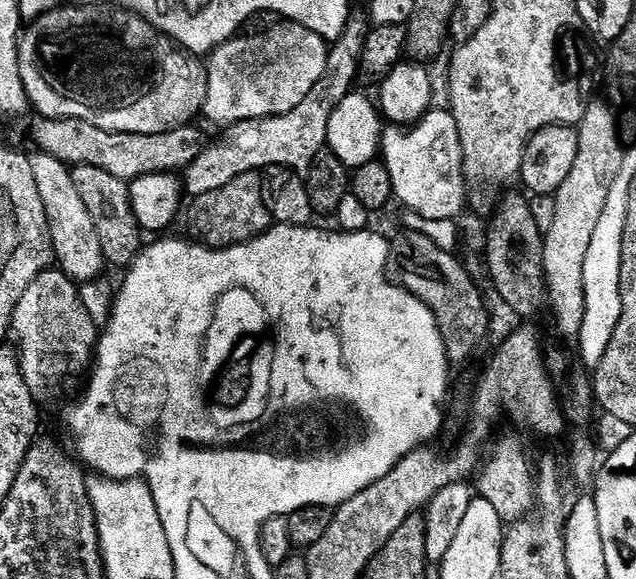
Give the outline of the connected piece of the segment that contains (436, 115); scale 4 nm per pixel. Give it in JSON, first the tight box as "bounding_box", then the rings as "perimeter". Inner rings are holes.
{"bounding_box":[381,110,467,221],"perimeter":[[[431,110],[405,131],[397,126],[386,127],[381,137],[381,152],[387,170],[391,174],[393,195],[398,201],[401,199],[406,204],[406,209],[410,213],[417,213],[425,219],[456,221],[467,204],[461,139],[453,113],[448,110],[437,111]]]}

